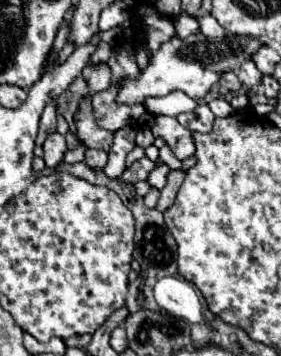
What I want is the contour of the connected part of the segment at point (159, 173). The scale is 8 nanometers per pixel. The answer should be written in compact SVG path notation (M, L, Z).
M160 162L160 164L156 164L156 168L148 174L146 182L150 184L150 188L162 190L164 184L166 184L166 176L168 176L168 174L170 174L170 168L168 168L164 162Z

